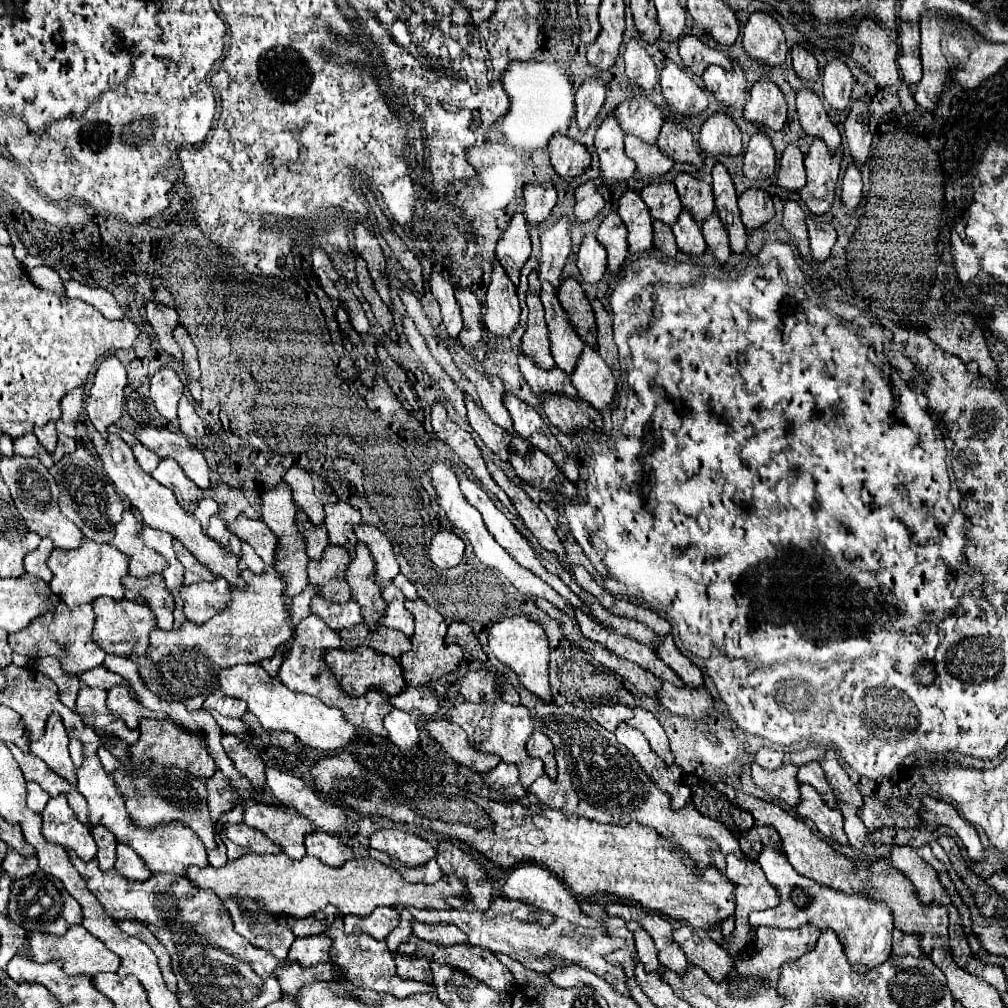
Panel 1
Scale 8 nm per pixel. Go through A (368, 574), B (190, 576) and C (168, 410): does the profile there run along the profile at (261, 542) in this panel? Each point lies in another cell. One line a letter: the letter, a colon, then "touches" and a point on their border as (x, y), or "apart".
A: apart
B: apart
C: apart

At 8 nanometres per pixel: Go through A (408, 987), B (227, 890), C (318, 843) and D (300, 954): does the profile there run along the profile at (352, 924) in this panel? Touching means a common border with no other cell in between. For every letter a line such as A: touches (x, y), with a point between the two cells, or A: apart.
A: touches (359, 932)
B: touches (370, 912)
C: apart
D: apart

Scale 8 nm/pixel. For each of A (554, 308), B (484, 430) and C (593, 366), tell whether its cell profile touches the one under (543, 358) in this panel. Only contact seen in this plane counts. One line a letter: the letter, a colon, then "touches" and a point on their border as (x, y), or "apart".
A: touches (546, 324)
B: apart
C: apart

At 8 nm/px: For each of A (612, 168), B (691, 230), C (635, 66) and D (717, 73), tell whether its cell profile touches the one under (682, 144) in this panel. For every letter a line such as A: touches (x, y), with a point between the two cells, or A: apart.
A: apart
B: apart
C: apart
D: apart

